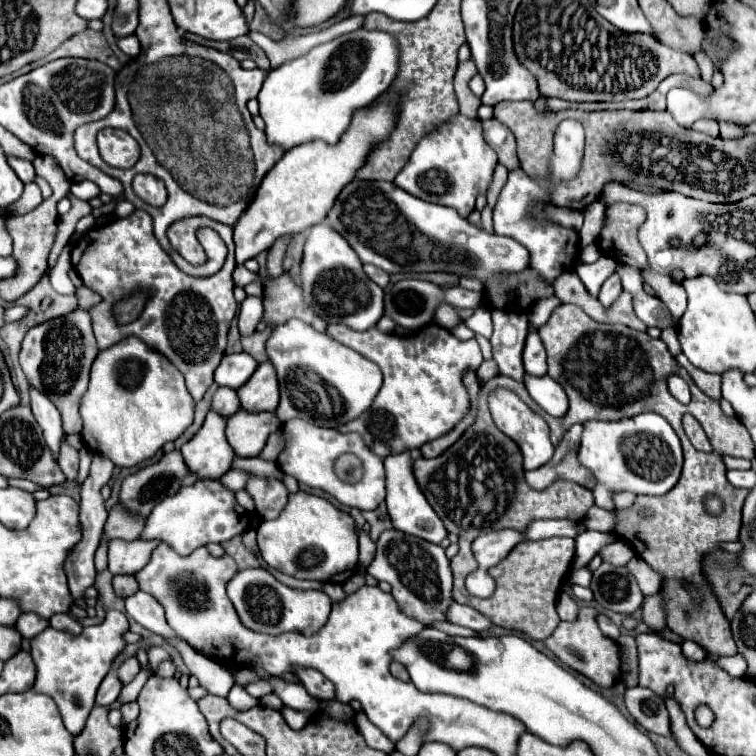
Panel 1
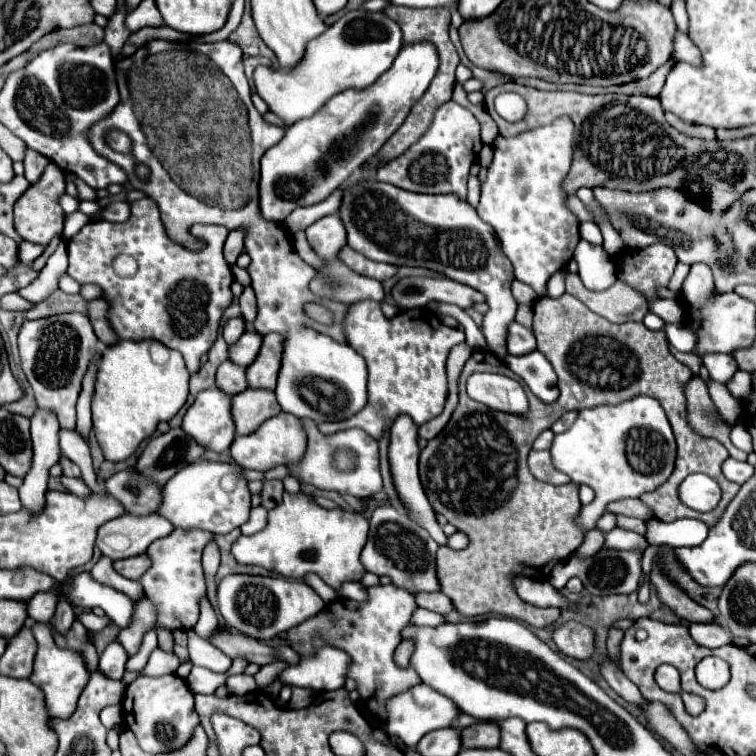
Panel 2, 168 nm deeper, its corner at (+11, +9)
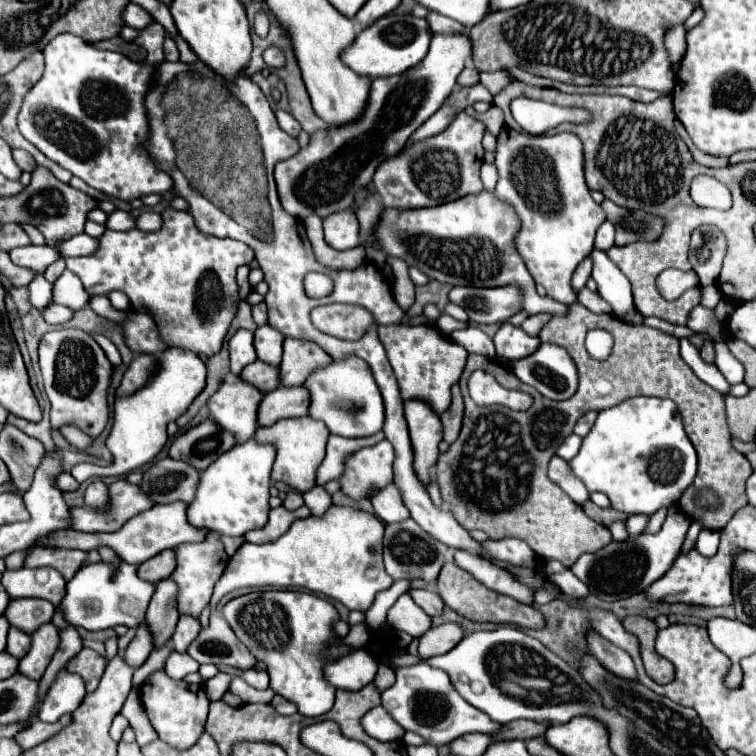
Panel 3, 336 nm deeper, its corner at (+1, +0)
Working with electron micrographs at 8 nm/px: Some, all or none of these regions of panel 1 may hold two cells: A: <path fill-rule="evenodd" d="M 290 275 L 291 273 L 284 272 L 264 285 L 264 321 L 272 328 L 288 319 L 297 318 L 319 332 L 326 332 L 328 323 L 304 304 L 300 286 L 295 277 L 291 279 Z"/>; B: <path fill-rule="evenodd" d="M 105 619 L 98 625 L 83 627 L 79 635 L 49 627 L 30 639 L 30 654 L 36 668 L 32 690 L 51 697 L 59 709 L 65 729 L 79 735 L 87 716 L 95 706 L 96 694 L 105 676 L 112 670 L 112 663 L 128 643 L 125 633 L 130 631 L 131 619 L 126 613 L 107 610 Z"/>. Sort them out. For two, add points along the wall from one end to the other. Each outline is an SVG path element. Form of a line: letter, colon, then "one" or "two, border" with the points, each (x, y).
A: one
B: one

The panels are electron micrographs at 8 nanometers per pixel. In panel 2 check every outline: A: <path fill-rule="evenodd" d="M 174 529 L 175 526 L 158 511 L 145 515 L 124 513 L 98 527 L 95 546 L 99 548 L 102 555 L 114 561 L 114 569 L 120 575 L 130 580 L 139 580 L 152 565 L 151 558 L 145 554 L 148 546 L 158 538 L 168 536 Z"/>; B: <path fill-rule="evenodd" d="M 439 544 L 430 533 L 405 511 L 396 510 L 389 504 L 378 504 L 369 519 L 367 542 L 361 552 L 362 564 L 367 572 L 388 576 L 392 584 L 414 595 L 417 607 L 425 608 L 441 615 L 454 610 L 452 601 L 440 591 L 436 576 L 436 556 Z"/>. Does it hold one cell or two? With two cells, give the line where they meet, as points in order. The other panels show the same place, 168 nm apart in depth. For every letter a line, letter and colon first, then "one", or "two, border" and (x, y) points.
A: two, border (144, 553), (123, 557), (114, 561)
B: two, border (439, 591), (420, 590), (412, 594)

